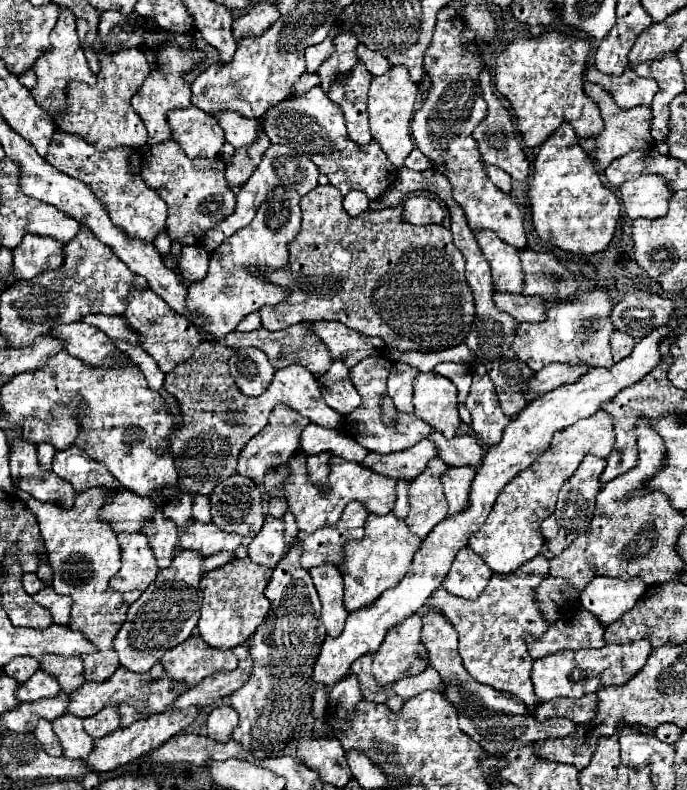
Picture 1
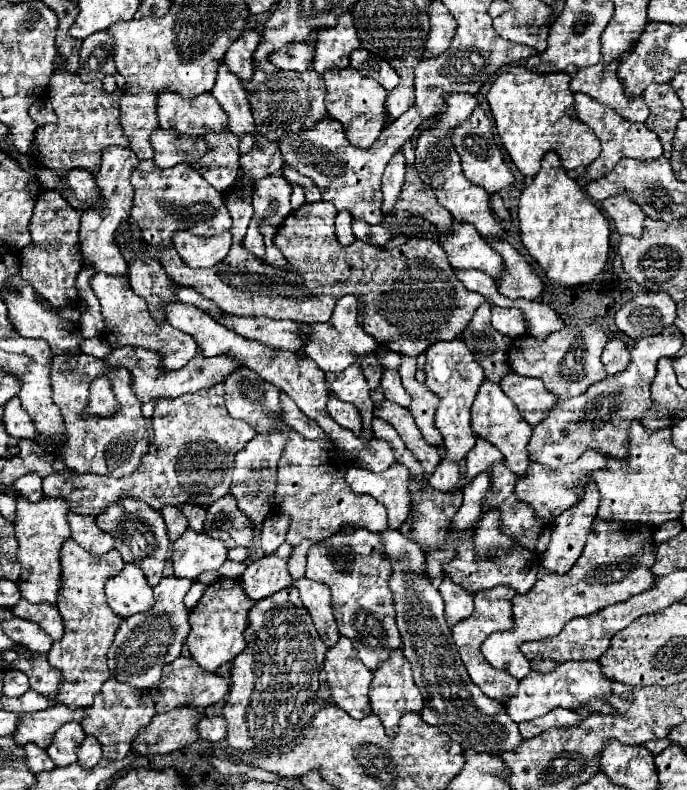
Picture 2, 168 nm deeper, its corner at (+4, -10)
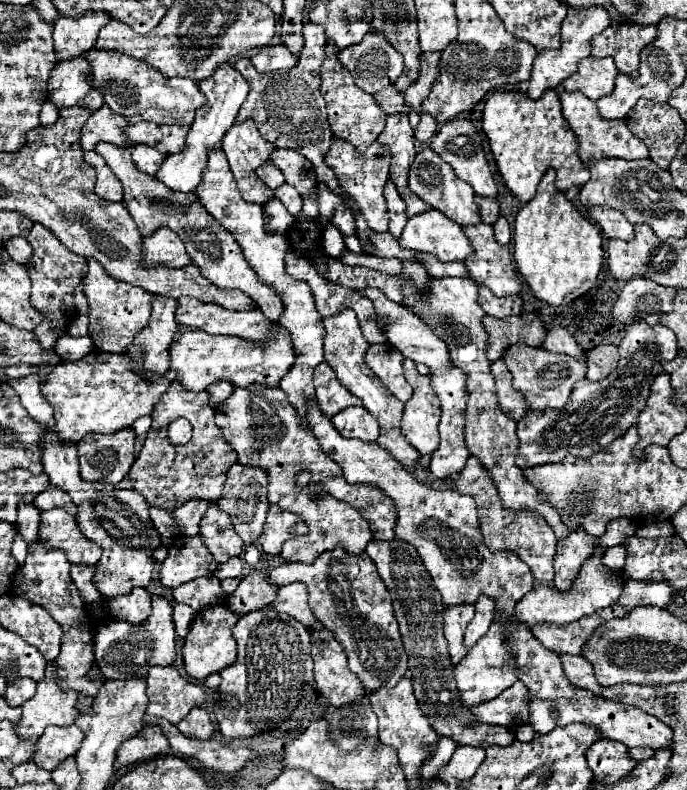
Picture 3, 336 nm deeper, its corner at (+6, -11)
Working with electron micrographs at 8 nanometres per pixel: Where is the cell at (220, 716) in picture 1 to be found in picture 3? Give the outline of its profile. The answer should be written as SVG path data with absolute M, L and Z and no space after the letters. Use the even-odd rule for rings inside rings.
M194 708L180 724L178 730L188 736L188 738L196 738L196 740L210 740L216 732L216 726L212 724L210 716L206 714L206 710L202 708Z

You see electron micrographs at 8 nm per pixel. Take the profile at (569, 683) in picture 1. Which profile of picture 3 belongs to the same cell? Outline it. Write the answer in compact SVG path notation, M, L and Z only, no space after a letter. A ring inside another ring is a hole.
M518 680L510 688L506 688L500 696L474 706L472 712L480 722L516 728L528 722L530 716L528 708L530 708L530 692L526 690L524 682Z

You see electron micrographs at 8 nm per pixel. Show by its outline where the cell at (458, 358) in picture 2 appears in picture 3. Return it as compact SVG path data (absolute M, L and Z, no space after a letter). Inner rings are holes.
M362 288L360 294L364 294L366 298L370 298L374 302L376 314L386 316L388 318L388 326L384 328L384 336L388 338L388 342L400 350L406 358L412 358L414 362L422 362L428 366L430 370L430 386L434 388L440 406L442 406L442 418L438 424L438 432L440 432L440 446L434 450L432 460L430 460L430 472L436 478L448 478L452 472L460 472L470 456L470 452L466 450L466 440L464 440L464 412L466 412L466 402L468 402L468 390L466 390L466 372L458 370L458 366L454 366L450 362L450 350L446 346L446 342L442 342L442 338L438 338L434 334L434 330L430 330L430 326L416 314L408 312L404 306L390 302L380 290L376 288Z

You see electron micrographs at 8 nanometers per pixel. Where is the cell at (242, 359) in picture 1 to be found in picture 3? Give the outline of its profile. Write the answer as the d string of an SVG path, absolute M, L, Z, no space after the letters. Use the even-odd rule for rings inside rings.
M256 382L254 386L246 388L236 386L234 394L230 394L230 398L226 398L226 402L216 408L216 424L222 428L224 438L236 450L238 462L260 466L268 472L268 500L272 504L278 504L282 510L294 512L304 518L308 532L302 538L292 538L282 546L280 556L284 560L314 562L318 554L332 550L338 544L354 554L364 552L368 540L372 538L372 530L361 513L330 495L322 495L318 500L310 494L310 486L316 486L326 478L342 476L342 468L334 460L330 460L330 456L326 456L318 446L314 430L300 424L298 410L294 410L294 406L288 402L282 388L270 388ZM302 470L310 470L310 482L298 488L296 478Z

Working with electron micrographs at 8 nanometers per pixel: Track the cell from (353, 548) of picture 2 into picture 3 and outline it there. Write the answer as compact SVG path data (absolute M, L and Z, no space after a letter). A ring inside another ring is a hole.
M342 546L320 554L312 564L288 562L268 570L270 582L284 586L290 582L304 582L308 586L308 602L314 616L334 634L348 654L350 670L362 680L366 690L382 686L396 686L406 674L406 652L400 640L398 622L392 612L390 594L374 566L374 560L362 554L346 554Z

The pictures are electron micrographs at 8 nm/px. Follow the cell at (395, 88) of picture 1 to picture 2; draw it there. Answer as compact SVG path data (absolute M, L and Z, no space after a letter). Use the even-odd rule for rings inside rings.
M400 151L392 157L392 161L386 165L386 171L382 175L382 193L384 193L382 213L384 215L394 213L394 203L396 203L402 183L404 183L404 169L406 169L406 163L404 163L404 155Z

